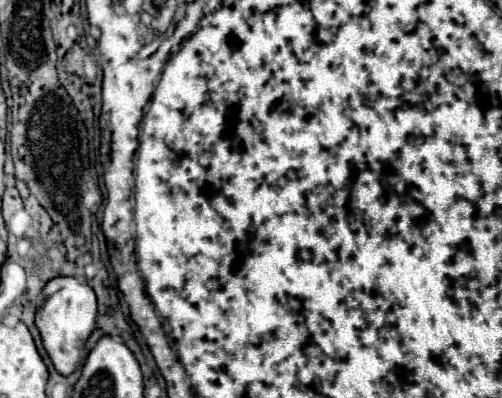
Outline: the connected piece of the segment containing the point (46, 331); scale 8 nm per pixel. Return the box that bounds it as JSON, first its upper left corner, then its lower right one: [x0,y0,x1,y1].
[35,277,97,375]

